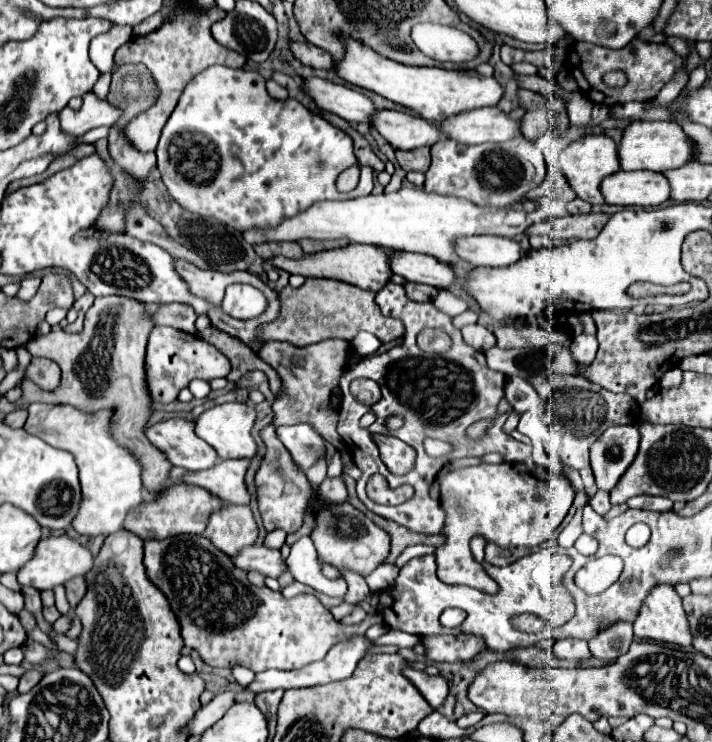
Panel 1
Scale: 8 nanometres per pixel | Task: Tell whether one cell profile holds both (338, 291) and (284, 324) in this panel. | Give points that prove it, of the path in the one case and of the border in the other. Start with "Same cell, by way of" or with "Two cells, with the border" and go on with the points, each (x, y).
Same cell, by way of (305, 299)

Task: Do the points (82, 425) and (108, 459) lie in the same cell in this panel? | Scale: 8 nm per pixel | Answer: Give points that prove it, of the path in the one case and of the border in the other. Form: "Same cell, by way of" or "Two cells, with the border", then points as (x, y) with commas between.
Same cell, by way of (93, 443)

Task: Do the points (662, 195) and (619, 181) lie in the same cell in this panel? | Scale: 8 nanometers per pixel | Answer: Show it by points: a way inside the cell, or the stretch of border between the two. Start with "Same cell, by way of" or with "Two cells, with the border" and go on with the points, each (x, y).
Same cell, by way of (620, 179)

